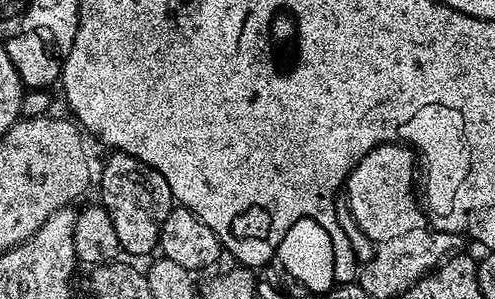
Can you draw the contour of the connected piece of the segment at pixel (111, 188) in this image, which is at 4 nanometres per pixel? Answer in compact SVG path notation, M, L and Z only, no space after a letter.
M113 151L111 155L105 162L104 169L98 172L99 203L103 204L106 214L110 214L114 222L121 253L151 257L151 252L157 251L160 242L162 222L166 222L174 207L172 191L170 186L166 186L166 178L162 178L158 170L146 166L146 162L125 152Z

